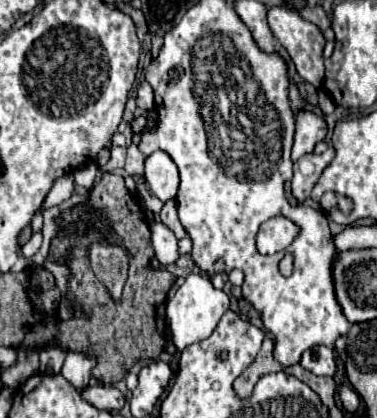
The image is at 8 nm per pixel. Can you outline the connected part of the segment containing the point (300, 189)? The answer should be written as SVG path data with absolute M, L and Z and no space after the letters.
M329 148L323 154L305 154L301 156L293 166L293 180L291 180L291 192L293 196L303 202L311 196L313 186L317 184L323 170L329 166L329 162L335 158L335 150Z

